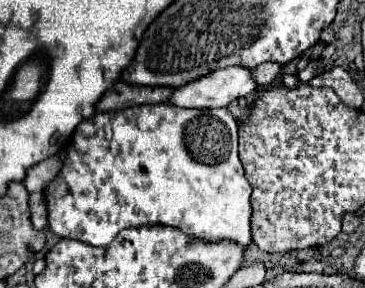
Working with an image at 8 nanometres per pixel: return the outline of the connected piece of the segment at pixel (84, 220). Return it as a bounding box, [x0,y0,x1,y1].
[45,104,251,248]

